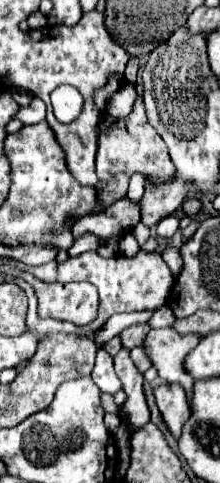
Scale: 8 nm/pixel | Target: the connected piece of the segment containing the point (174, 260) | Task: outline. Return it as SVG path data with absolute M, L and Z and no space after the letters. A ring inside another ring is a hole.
M169 246L169 248L165 248L163 250L163 260L167 262L167 266L171 268L171 274L173 274L173 278L177 278L177 274L181 272L181 266L183 266L183 262L181 262L181 252L179 252L179 248L173 248L173 246Z

